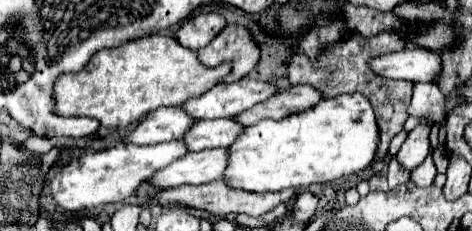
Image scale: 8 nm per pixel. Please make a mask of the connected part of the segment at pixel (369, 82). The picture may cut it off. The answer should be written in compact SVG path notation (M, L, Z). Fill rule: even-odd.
M382 32L382 34L372 36L372 38L364 38L360 34L354 34L352 38L342 40L342 42L334 44L332 48L328 48L318 58L318 62L310 62L304 54L294 54L294 58L288 66L288 80L290 80L290 86L296 86L296 84L316 86L316 90L320 90L322 98L334 98L338 94L356 94L356 92L364 94L370 100L372 110L376 110L376 122L380 126L380 146L376 152L376 162L378 162L378 160L386 158L390 140L402 130L402 126L408 118L406 108L408 108L408 102L412 98L412 82L388 80L388 78L376 76L368 68L368 62L380 54L398 52L406 46L408 46L408 42L404 40L404 36L394 34L394 32Z

